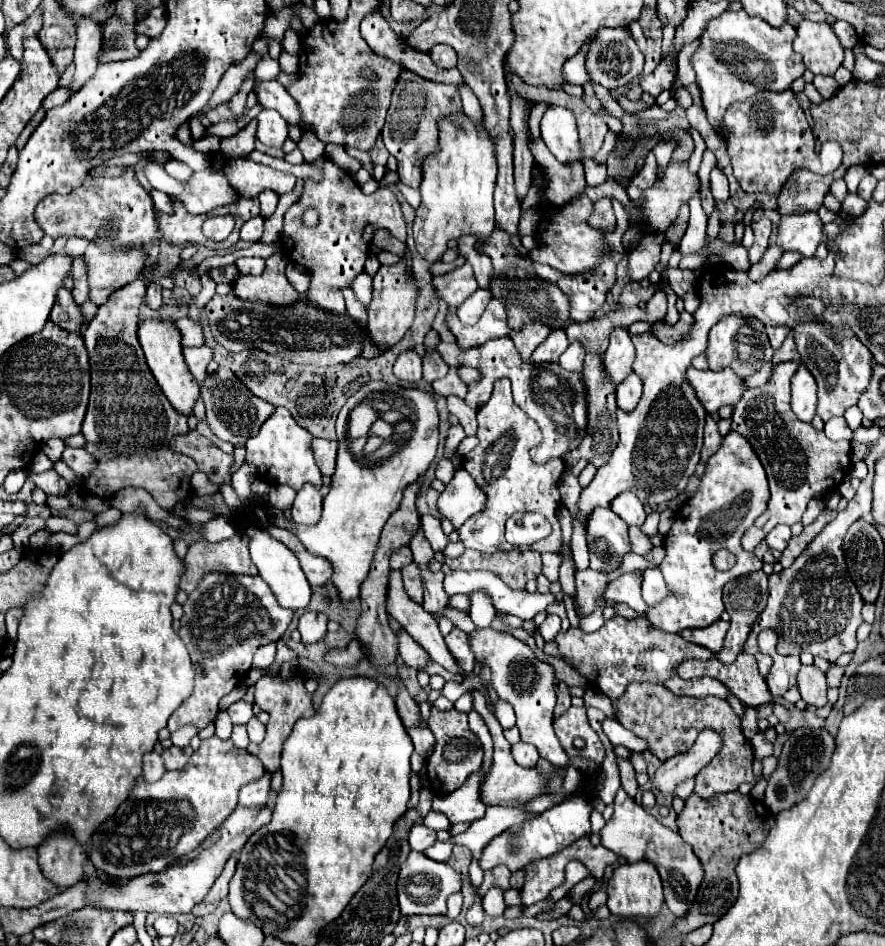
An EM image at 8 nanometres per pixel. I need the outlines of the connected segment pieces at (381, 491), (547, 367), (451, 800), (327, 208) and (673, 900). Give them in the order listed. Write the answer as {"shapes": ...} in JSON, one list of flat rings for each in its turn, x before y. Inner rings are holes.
{"shapes":[[[366,383,356,395,348,399,336,419,338,433,338,459,336,471,332,475,332,485,328,495,324,497,324,511,316,525,294,525,292,533,300,539,300,543,318,557,328,559,334,567,332,583,338,589,338,597,342,605,358,599,360,585,368,577,380,531,388,521,390,513,398,509,402,499,402,483,404,487,416,481,426,473,432,463,438,447,438,411,432,397,420,389,402,389,402,397,410,401,412,413,408,413,406,421,396,423,394,437,382,441,382,451,372,451,370,457,358,457,352,453,350,437,346,433,350,411,362,403,372,391,372,385]],[[508,337,488,341,472,349,460,349,456,343,438,343,436,351,442,355,448,367,464,365,480,371,480,379,468,385,466,395,466,403,473,409,479,409,488,401,496,377,510,379,514,402,540,425,544,435,538,447,536,463,544,463,552,457,564,457,582,443,584,431,588,429,588,395,582,373,568,371,560,367,560,363,526,363,520,359,520,353]],[[482,771,472,775,466,783,466,787,456,789,452,795,436,795,432,799,432,809,444,813,452,825,456,823,472,823,480,819,486,811,486,805,480,799,480,779]],[[318,157,312,165,322,171,322,181,306,177,302,197,292,203,284,215,282,249,292,261,304,265,312,275,308,301,322,309,344,313,344,297,336,291,340,287,348,287,352,279,364,271,364,261,370,247,368,243,374,229,386,227,394,237,406,241,406,221,396,195,387,188,381,187,368,197,360,191,360,185,354,183,354,179,332,159],[308,207,314,207,320,213,320,225,316,229,306,229,302,225,302,213]],[[620,789,616,793,614,815,604,825,604,829,600,831,600,841,606,849,624,857,628,863,650,861,662,877,664,897,666,897,668,909,676,917,682,917,688,911,688,905,694,901,698,885,700,885,702,875,704,875,704,869,702,869,700,861,696,859,692,847,688,847,688,843,684,843,684,839,680,837,678,831,672,831,666,825,662,825,640,803,636,803,632,797,628,797,624,793,624,789]]]}

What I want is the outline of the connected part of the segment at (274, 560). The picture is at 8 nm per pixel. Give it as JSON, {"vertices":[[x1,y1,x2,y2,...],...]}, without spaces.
{"vertices":[[250,527,250,557,252,557,254,565,258,567,262,579,270,585,270,589,278,597,278,603,282,607,304,609,310,603,310,593,312,593,310,585,308,585,308,581,304,577,299,560,284,543,276,541,274,537,270,537,268,531]]}

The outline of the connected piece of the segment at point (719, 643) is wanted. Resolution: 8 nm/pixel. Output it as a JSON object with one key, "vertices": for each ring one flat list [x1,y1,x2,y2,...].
{"vertices":[[716,621,712,623,710,627,704,627,704,629,692,629,692,631,682,631,680,635,686,639,686,641,692,641,696,645,702,645,710,651,722,651,724,647,724,635,728,631,728,623,726,621]]}

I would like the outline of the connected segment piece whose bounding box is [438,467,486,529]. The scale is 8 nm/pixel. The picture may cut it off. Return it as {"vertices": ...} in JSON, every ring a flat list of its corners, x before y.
{"vertices":[[462,467,456,469,452,481,446,485,438,499,440,513,458,529,468,517,484,511,486,495,476,487,476,481]]}

